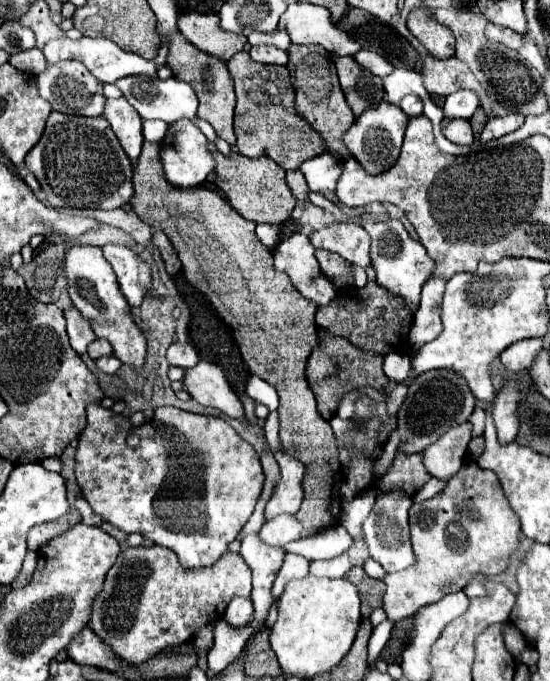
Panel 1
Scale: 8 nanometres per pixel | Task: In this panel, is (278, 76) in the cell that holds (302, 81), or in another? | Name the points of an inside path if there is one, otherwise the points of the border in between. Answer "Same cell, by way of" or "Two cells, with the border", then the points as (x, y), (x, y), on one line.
Two cells, with the border (287, 66), (291, 85), (295, 90), (295, 111), (297, 115), (300, 115), (319, 133), (321, 139), (325, 142), (325, 152)

